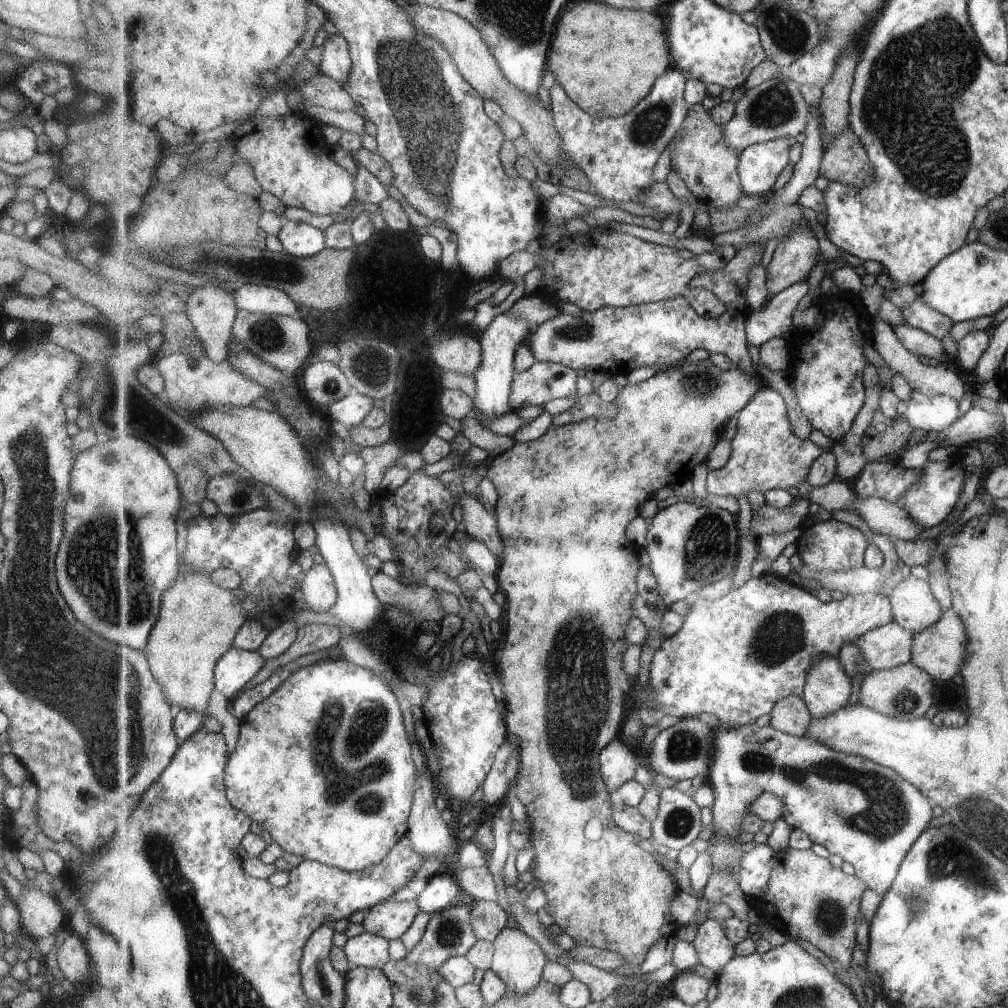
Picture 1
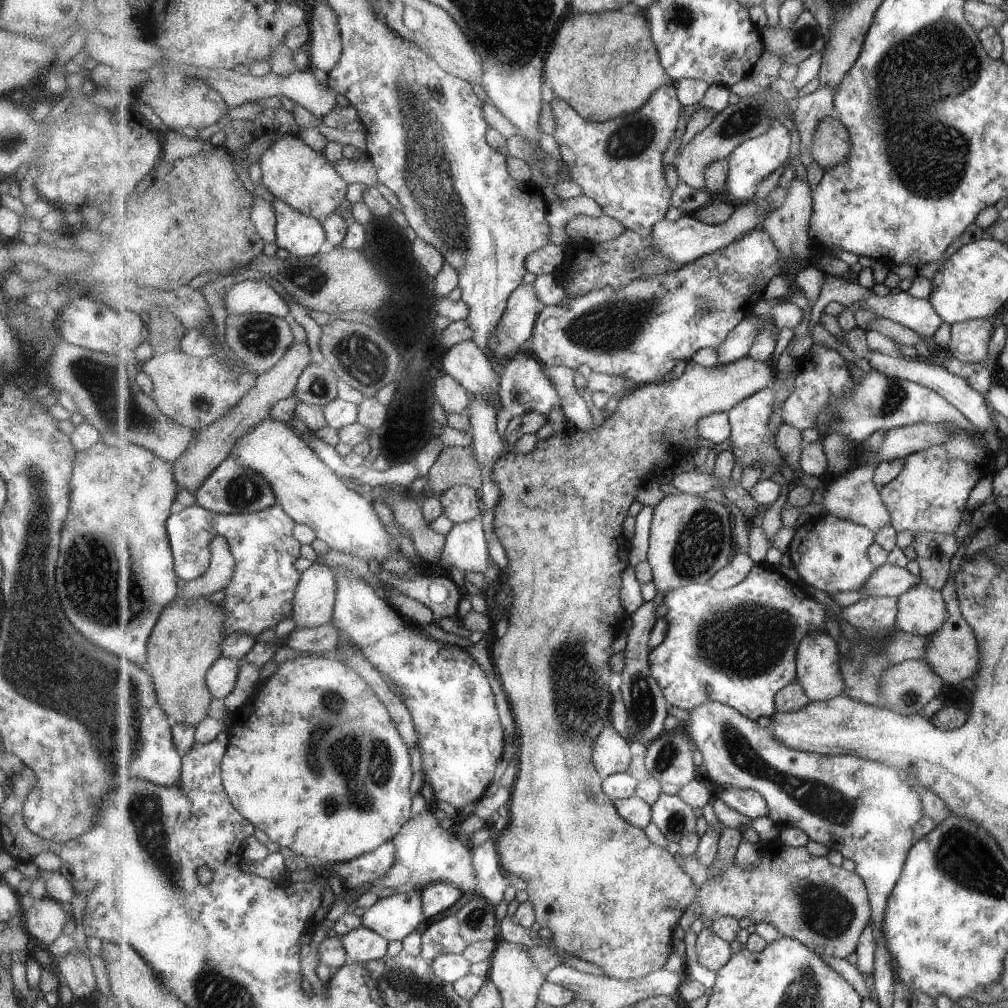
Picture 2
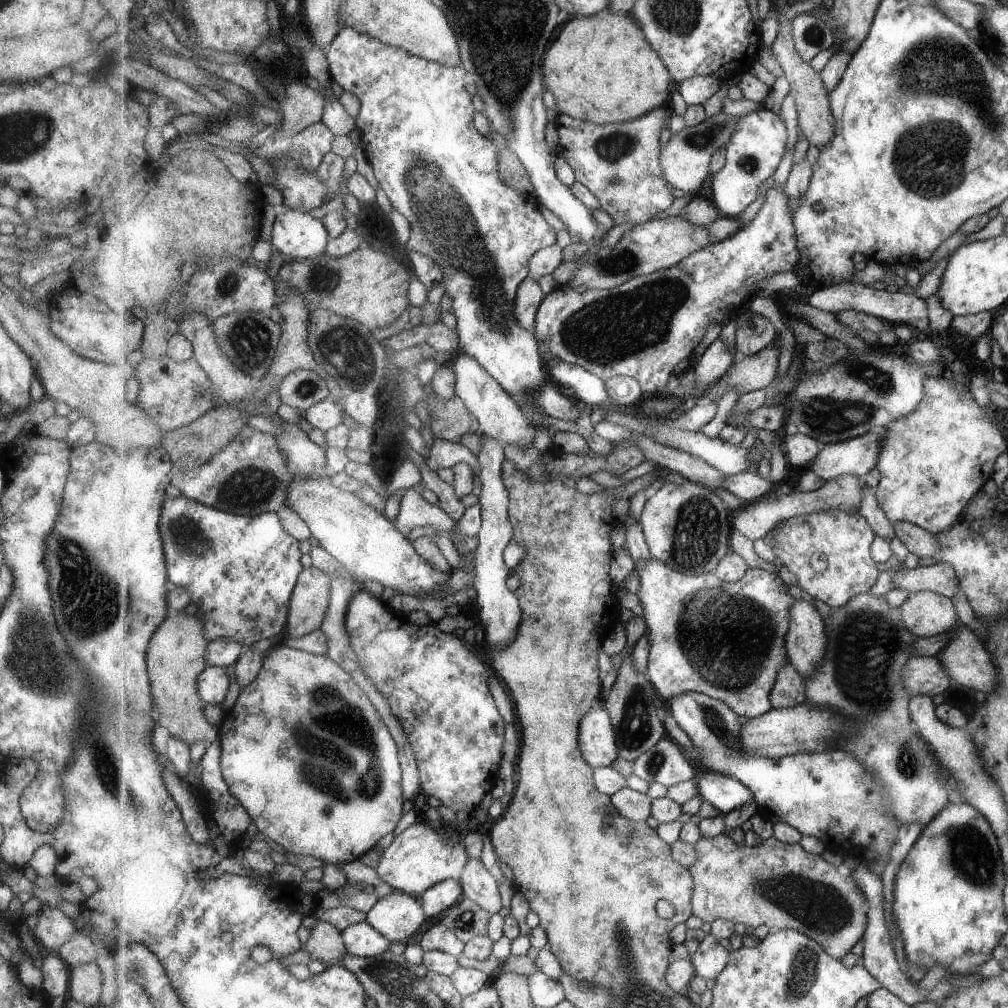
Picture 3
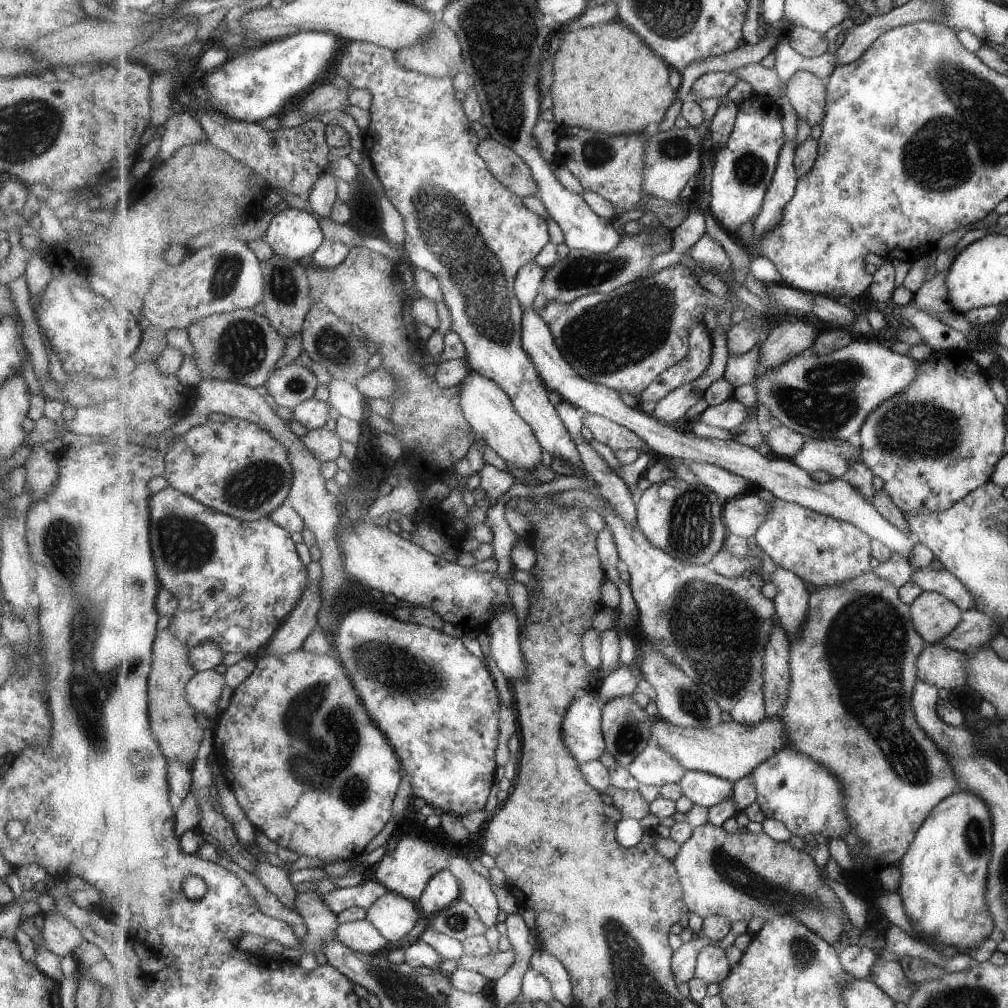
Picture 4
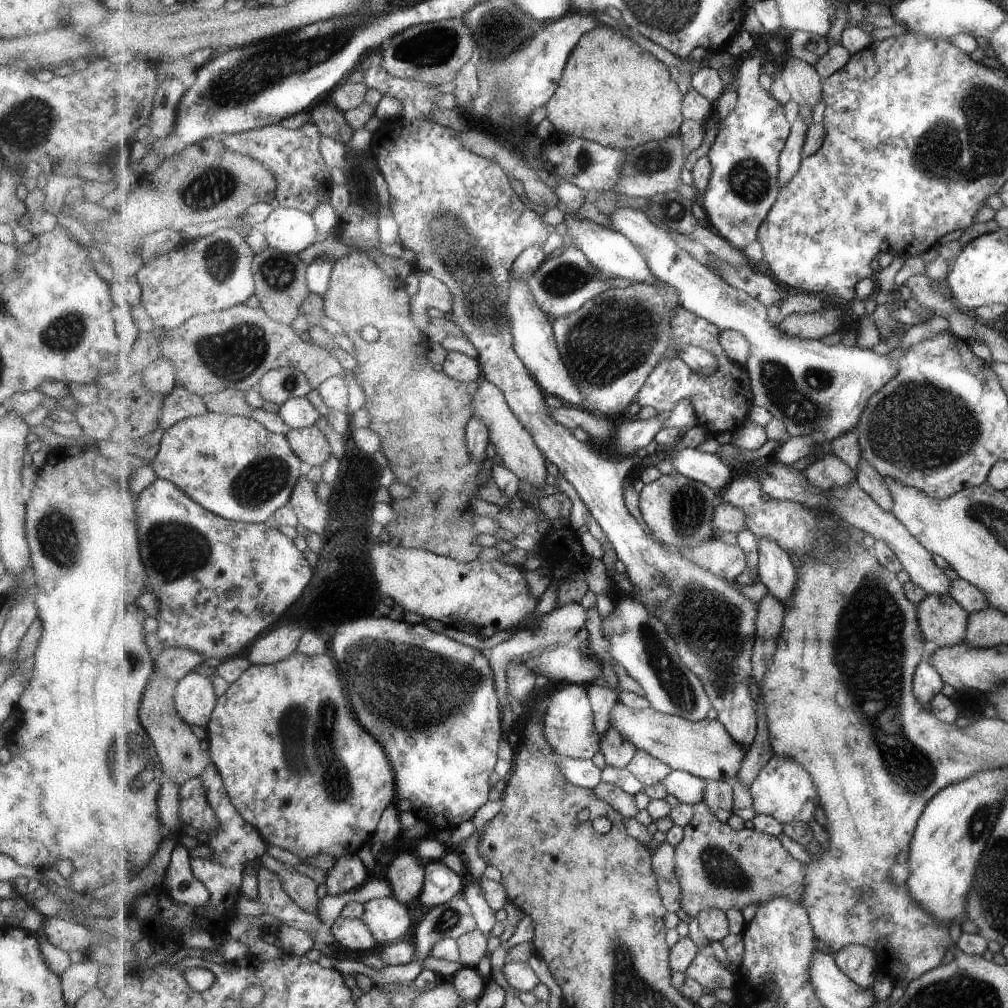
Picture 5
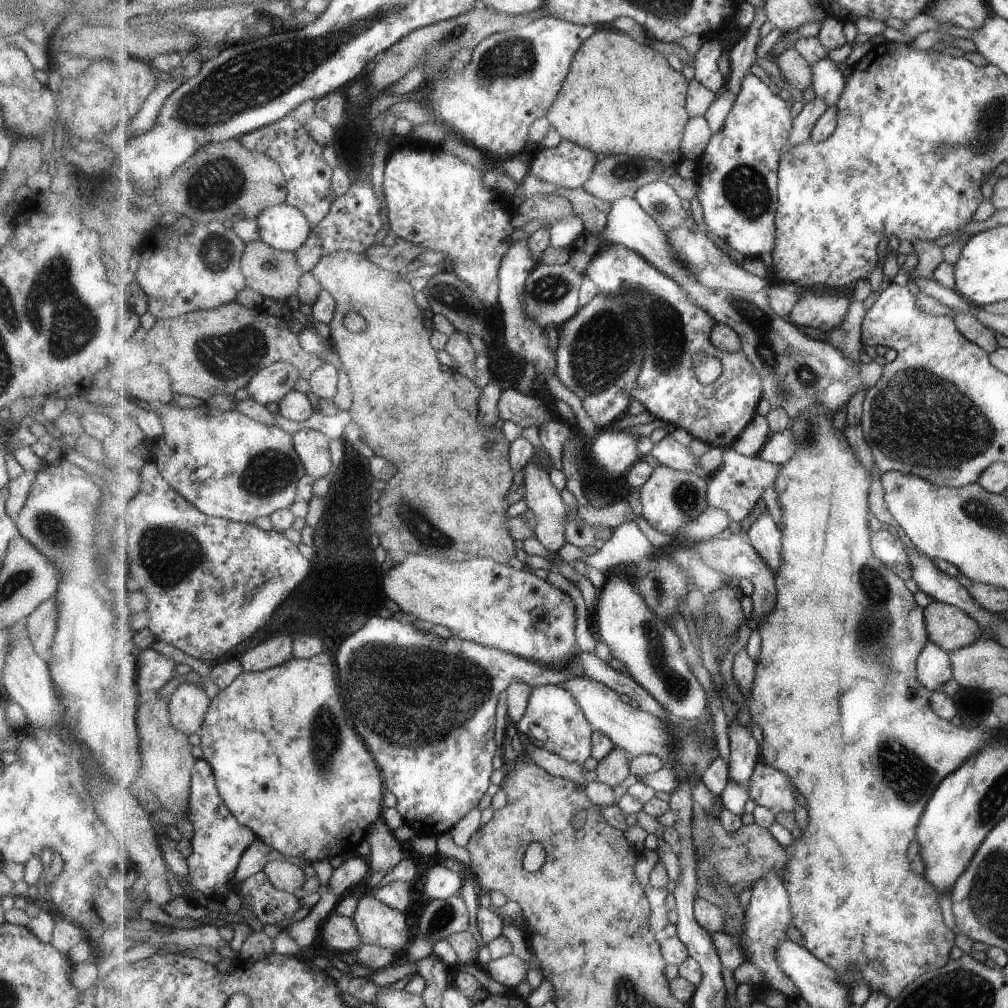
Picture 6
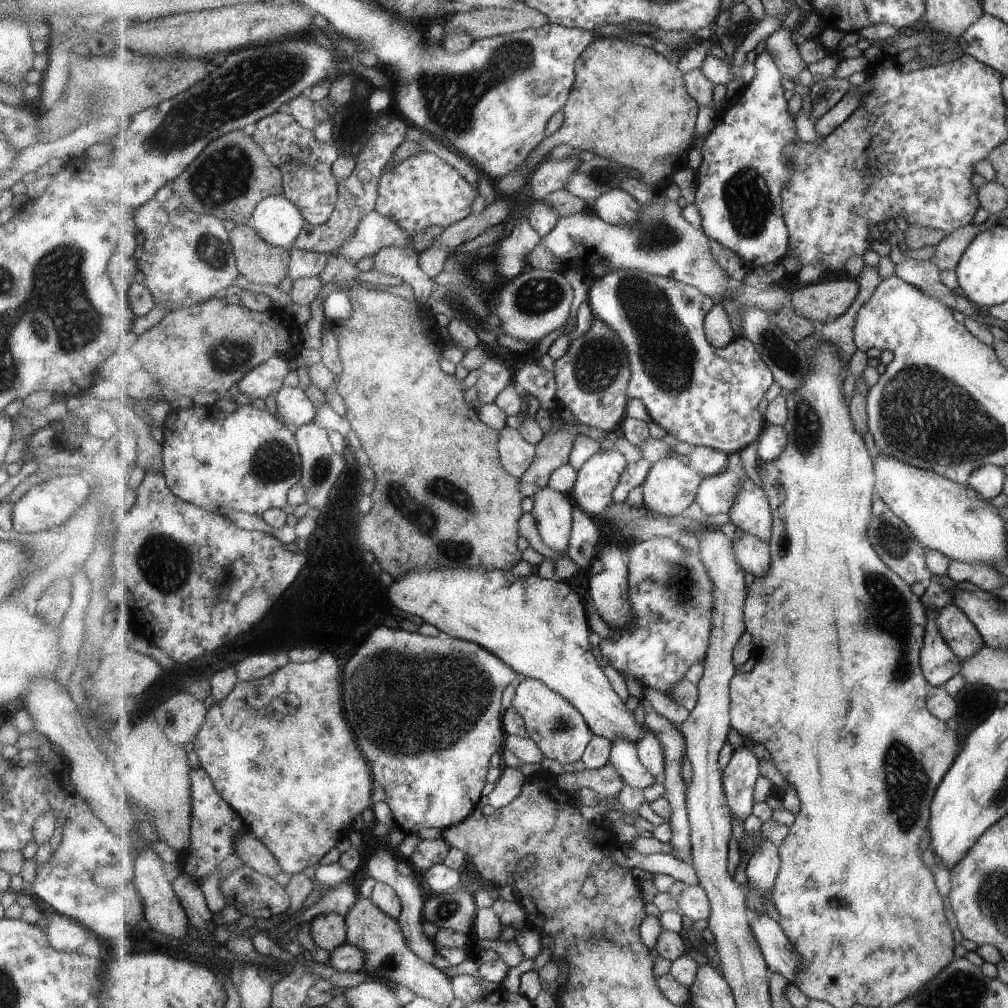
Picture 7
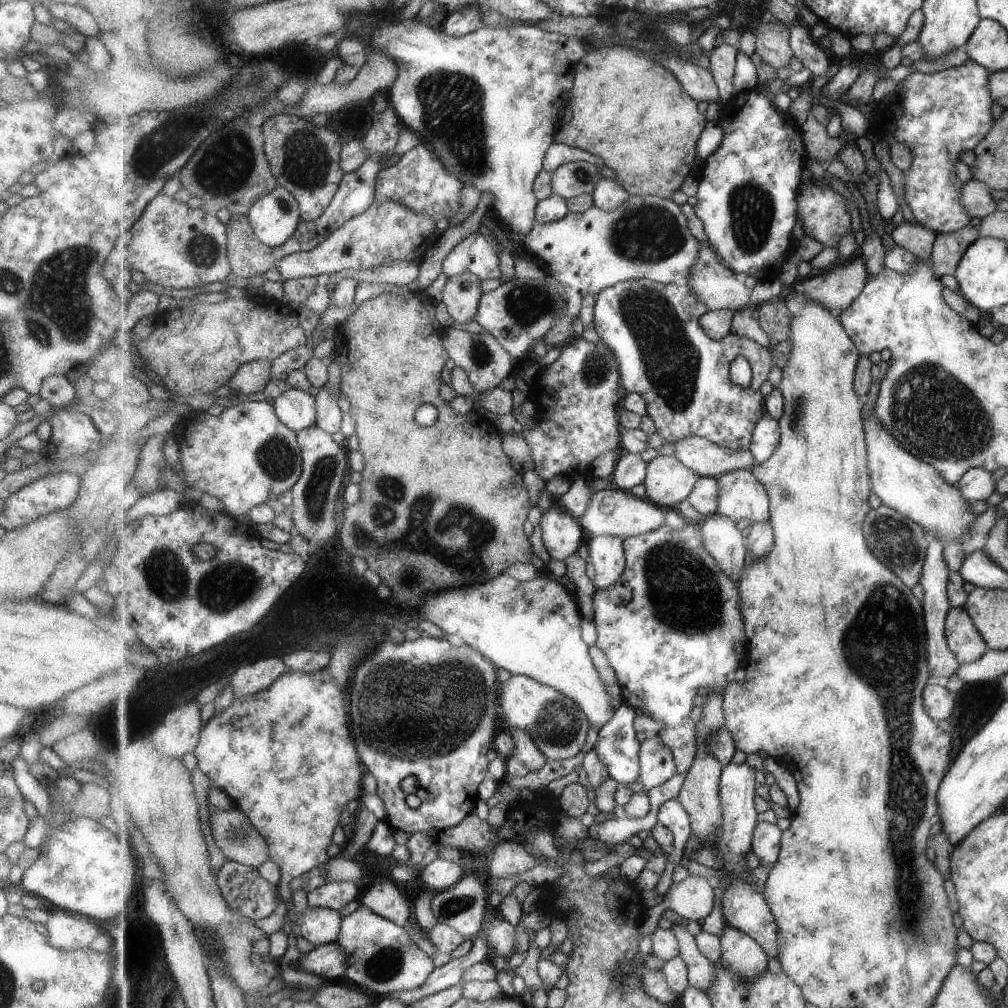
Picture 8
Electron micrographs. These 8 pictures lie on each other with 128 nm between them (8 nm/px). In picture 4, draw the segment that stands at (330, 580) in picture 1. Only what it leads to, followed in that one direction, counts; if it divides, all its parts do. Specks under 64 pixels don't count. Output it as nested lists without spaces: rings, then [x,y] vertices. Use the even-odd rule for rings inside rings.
[[[311,562],[308,566],[311,582],[307,584],[307,594],[303,592],[301,602],[291,611],[289,617],[279,626],[271,638],[266,654],[289,654],[303,647],[310,634],[319,626],[318,612],[321,610],[321,564]]]

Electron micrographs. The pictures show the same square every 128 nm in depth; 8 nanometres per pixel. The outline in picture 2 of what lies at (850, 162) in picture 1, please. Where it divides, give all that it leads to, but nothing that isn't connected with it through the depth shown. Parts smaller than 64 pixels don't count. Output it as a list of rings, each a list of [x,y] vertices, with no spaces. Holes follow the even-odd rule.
[[[836,115],[827,116],[819,122],[815,130],[815,146],[811,153],[824,172],[849,158],[851,136],[845,124]]]

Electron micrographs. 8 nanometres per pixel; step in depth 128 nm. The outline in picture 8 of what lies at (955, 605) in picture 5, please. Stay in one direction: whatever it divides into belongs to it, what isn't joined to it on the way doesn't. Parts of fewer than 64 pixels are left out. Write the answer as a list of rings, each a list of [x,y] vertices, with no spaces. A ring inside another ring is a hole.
[[[966,607],[951,608],[946,620],[947,642],[962,664],[983,658],[990,646],[975,626]]]

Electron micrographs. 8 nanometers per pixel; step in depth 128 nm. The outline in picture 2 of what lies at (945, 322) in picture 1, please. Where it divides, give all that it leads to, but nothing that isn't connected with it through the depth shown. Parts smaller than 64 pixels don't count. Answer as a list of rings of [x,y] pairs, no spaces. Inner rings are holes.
[[[891,290],[884,297],[869,292],[860,303],[863,309],[870,310],[882,319],[911,328],[921,336],[933,336],[943,323],[929,299],[915,298],[907,291]]]

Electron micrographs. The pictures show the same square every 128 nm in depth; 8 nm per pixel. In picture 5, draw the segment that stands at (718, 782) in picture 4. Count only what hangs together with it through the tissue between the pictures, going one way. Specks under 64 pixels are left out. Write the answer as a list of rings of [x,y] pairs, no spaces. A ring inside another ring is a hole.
[[[673,769],[673,772],[662,783],[669,790],[669,794],[676,797],[681,803],[696,805],[706,802],[707,781],[707,779],[695,776],[690,772]]]

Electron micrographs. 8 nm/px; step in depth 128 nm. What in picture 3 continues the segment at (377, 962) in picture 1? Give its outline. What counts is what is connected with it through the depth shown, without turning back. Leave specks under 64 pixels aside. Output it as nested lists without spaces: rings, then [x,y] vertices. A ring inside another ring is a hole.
[[[366,920],[342,931],[342,936],[348,952],[358,957],[378,957],[391,946],[390,939]]]

